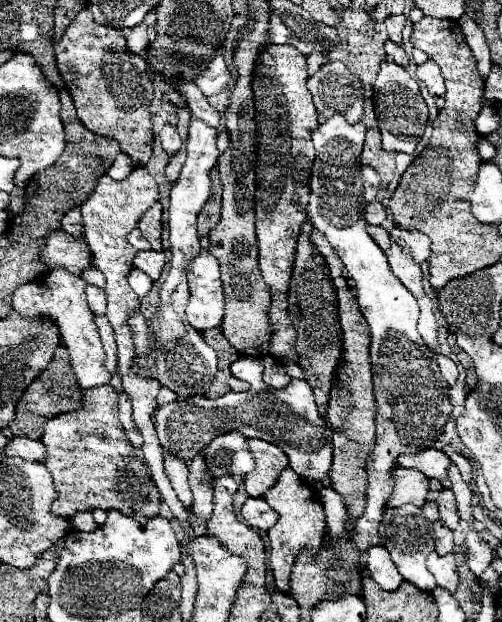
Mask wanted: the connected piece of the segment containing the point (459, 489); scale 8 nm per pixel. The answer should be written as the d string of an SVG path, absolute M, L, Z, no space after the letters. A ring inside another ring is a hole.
M452 463L452 469L450 469L448 475L450 475L450 481L452 481L452 491L454 491L456 499L458 499L458 513L460 513L460 517L464 521L468 521L472 525L474 523L474 515L472 515L472 507L470 507L472 493L468 489L468 485L462 481L462 477L458 473L458 467L454 463Z

